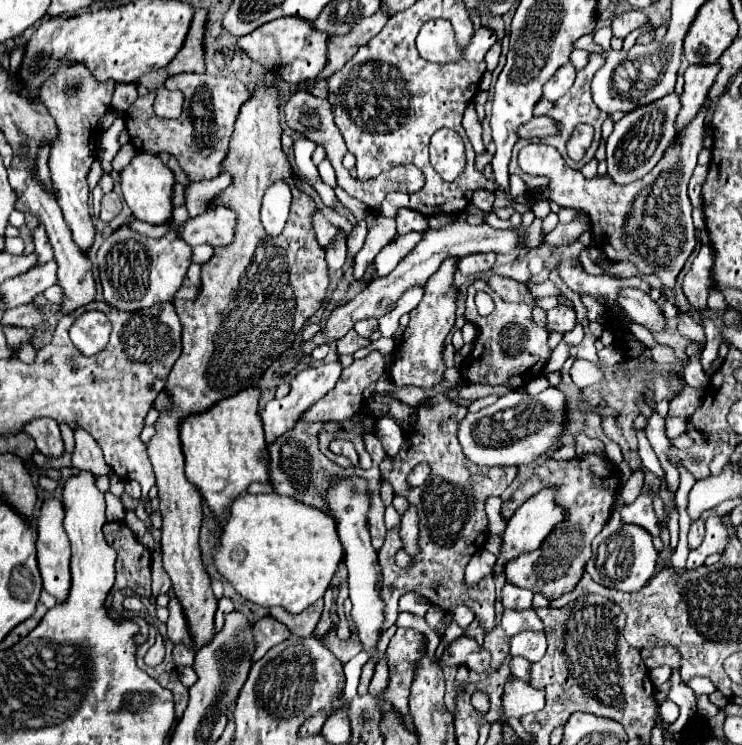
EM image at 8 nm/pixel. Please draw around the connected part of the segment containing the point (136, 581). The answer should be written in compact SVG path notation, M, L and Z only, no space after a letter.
M105 524L107 542L117 552L117 580L113 592L131 588L143 598L151 596L151 552L141 546L127 524Z

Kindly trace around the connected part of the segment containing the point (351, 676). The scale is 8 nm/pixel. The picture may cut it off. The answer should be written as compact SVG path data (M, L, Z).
M359 652L355 658L351 658L345 664L345 688L343 688L343 700L349 702L351 698L357 696L357 684L359 684L359 676L361 676L361 668L369 662L369 654L367 652Z

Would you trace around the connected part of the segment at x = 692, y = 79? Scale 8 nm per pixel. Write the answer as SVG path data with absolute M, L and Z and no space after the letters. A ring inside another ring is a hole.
M711 64L711 66L689 66L685 70L685 90L681 96L681 112L677 116L677 142L679 134L687 128L687 124L697 116L697 112L703 110L709 88L713 86L717 72L721 70L719 64Z

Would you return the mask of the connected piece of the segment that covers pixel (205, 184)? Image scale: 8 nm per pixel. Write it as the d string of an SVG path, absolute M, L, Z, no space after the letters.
M227 172L219 174L213 180L203 180L203 182L191 182L185 198L187 198L187 212L189 218L199 216L201 212L205 212L205 208L231 184L231 176Z

